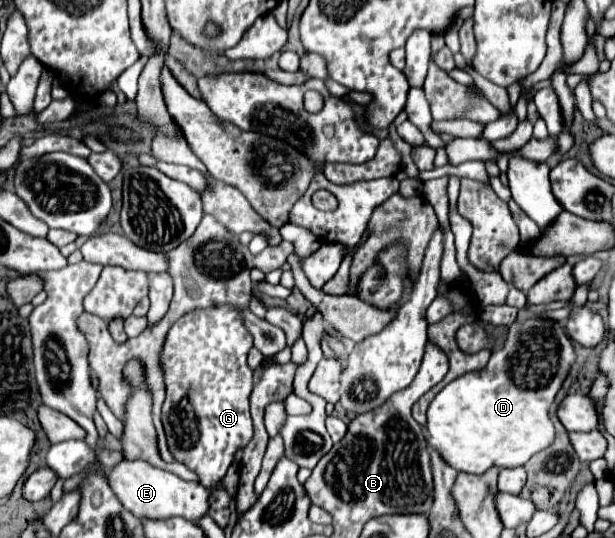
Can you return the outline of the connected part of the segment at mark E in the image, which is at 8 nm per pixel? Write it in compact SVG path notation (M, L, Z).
M127 459L109 469L109 485L123 503L123 507L133 515L137 515L139 519L183 517L189 521L199 521L209 513L209 497L213 495L213 489L209 487L205 489L201 487L201 483L185 481L175 473L157 469L145 461L127 461Z

